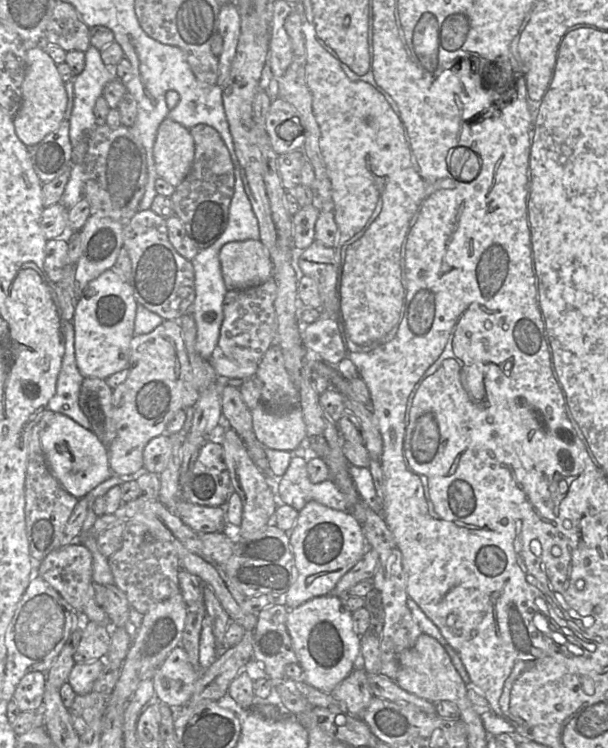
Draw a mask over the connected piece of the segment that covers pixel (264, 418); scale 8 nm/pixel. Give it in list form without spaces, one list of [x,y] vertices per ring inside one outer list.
[[[259,403],[251,412],[255,436],[265,448],[292,451],[306,439],[299,406],[286,412],[272,412]]]

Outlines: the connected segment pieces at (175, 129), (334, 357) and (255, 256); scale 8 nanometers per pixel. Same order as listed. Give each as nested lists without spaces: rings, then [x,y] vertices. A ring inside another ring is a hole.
[[[163,120],[153,146],[158,177],[178,186],[188,175],[194,154],[195,144],[189,129],[172,120]]]
[[[320,318],[311,324],[303,325],[301,338],[307,350],[334,366],[346,358],[347,350],[335,319]]]
[[[259,239],[229,242],[221,248],[219,259],[223,280],[228,291],[257,286],[273,276],[271,254]]]

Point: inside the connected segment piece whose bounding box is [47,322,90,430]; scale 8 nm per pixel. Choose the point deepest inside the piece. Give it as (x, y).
(65, 401)

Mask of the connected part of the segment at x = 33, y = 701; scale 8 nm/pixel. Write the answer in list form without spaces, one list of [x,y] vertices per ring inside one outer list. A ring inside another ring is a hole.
[[[30,672],[18,683],[13,694],[15,701],[21,711],[39,712],[43,705],[46,684],[46,673]]]

